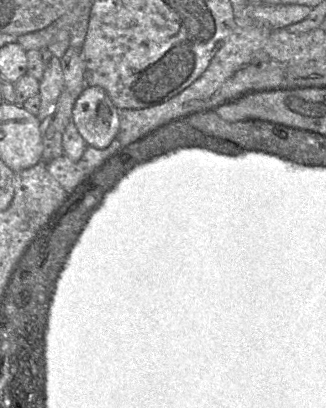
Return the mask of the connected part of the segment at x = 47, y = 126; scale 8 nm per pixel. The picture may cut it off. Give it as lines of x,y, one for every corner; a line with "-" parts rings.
64,88
51,111
41,119
40,133
43,144
41,162
49,162
63,154
62,135
72,121
73,105
77,97

